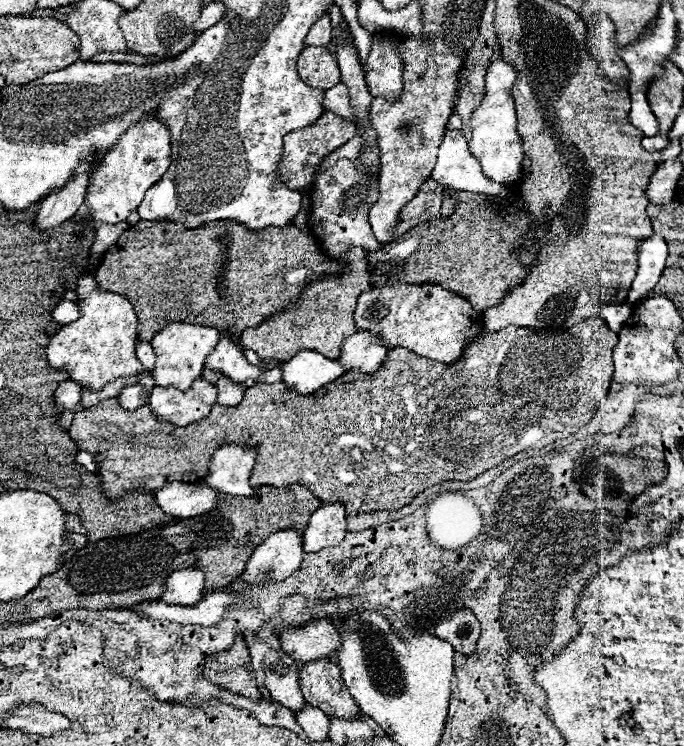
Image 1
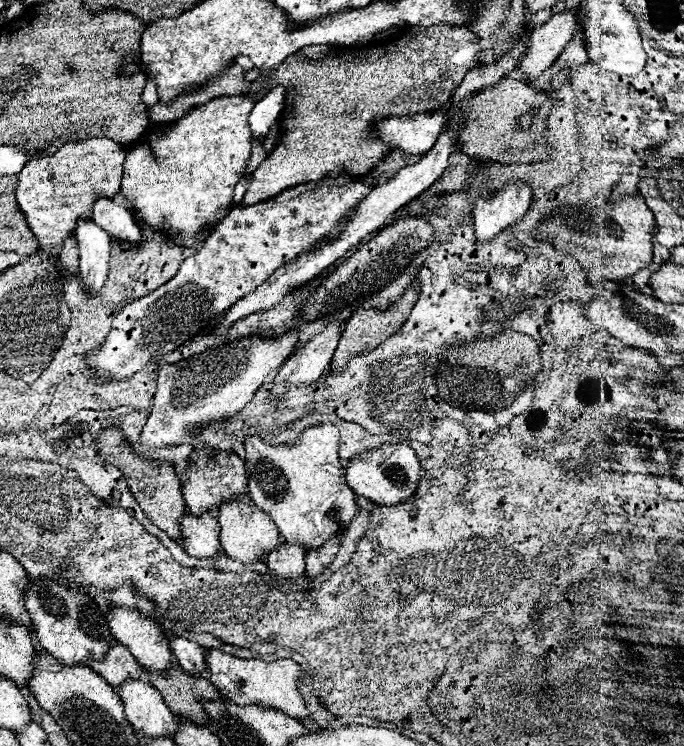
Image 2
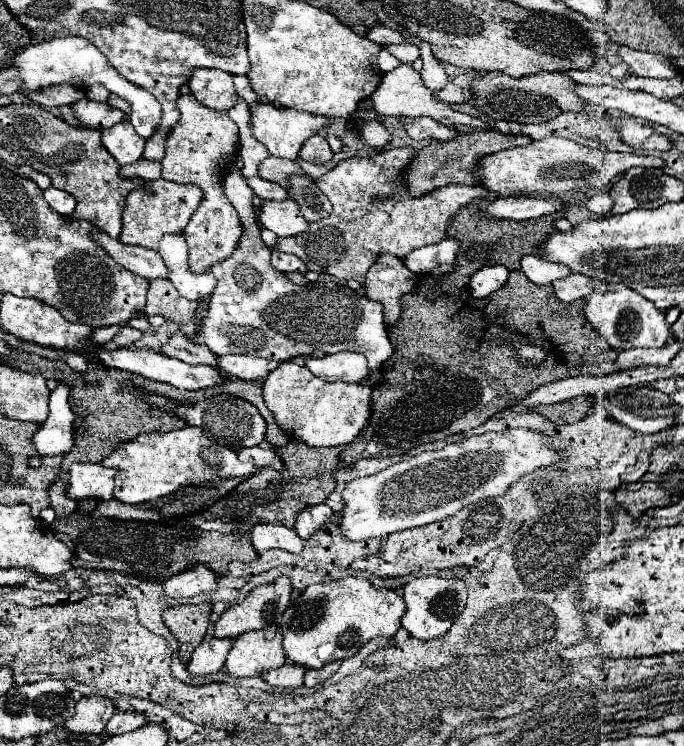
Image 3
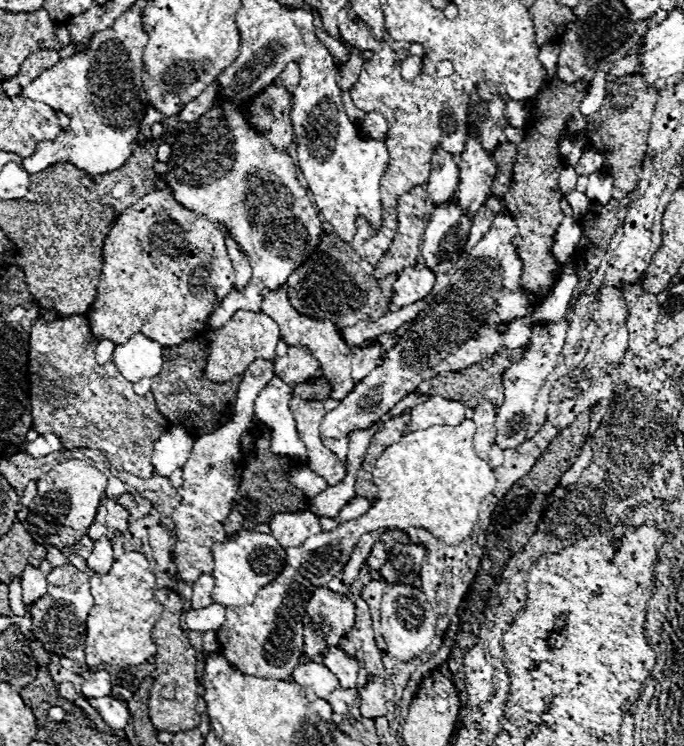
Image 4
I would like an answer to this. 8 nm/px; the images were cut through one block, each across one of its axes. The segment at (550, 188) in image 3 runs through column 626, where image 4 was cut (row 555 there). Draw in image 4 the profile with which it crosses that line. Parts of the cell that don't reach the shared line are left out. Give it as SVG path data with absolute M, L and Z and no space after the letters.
M162 526L150 528L150 546L152 546L152 552L154 552L156 568L158 568L160 572L170 570L170 568L172 568L170 552L172 552L172 546L174 546L172 534L170 534L166 528L162 528Z

